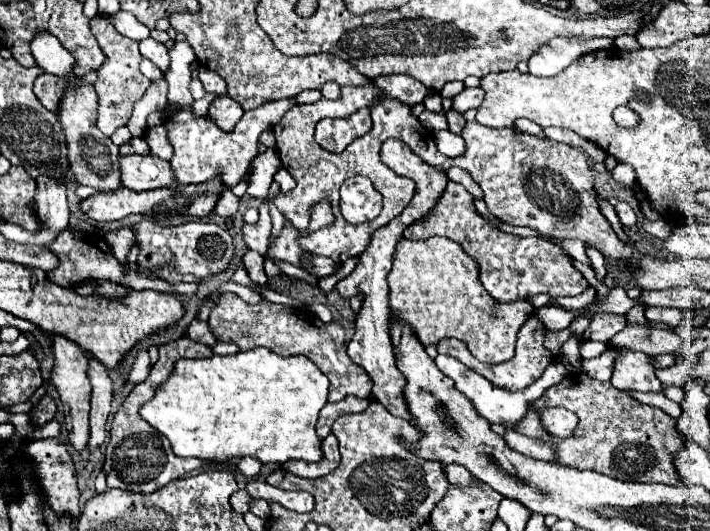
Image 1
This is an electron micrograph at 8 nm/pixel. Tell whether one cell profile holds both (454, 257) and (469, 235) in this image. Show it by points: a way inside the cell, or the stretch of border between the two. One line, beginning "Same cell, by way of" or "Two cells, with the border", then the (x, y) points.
Two cells, with the border (419, 240), (445, 236), (460, 243), (460, 246), (463, 246), (464, 252), (467, 252), (479, 264), (480, 282), (483, 285)

